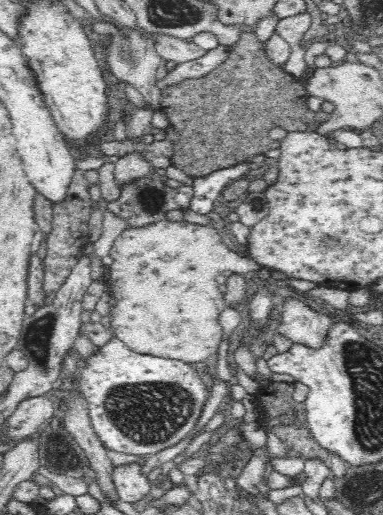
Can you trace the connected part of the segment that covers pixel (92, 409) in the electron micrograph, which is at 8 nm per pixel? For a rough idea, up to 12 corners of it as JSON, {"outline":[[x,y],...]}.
{"outline":[[117,337],[79,371],[108,450],[151,455],[199,426],[189,363]]}

